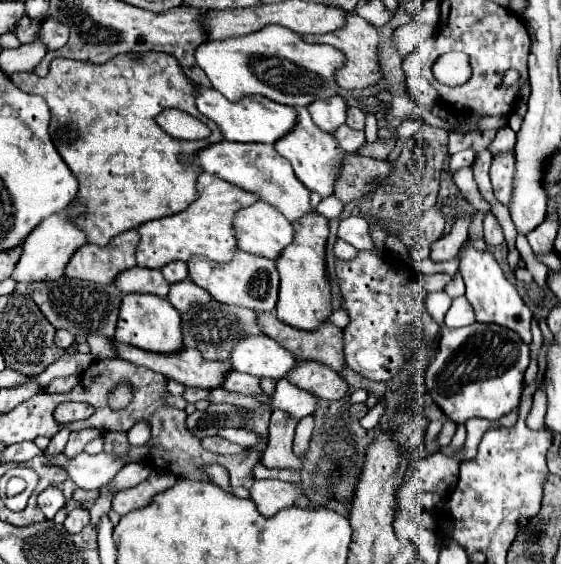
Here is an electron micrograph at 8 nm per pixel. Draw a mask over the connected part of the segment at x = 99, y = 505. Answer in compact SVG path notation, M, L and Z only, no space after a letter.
M116 491L102 493L102 495L96 499L96 503L90 507L90 523L92 523L92 527L94 527L94 529L98 529L102 515L106 515L106 513L110 511L110 503L112 503L112 495L114 495L114 493L116 493Z

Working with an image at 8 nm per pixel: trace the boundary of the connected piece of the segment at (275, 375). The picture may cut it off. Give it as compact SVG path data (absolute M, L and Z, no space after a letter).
M246 335L236 341L230 363L236 371L278 381L294 367L294 355L268 335Z

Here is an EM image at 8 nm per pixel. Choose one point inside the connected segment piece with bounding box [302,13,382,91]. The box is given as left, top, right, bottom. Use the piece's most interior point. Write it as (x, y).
(358, 40)

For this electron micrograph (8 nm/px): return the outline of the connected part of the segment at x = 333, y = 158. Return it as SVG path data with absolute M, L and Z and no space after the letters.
M294 107L298 113L298 119L292 127L292 131L288 131L284 137L280 137L274 147L276 151L290 161L296 177L310 189L316 191L320 197L328 197L334 193L334 181L336 181L336 165L340 163L344 151L338 147L338 143L334 141L334 137L326 131L322 131L320 127L316 127L316 123L312 121L312 117L308 115L306 107Z

